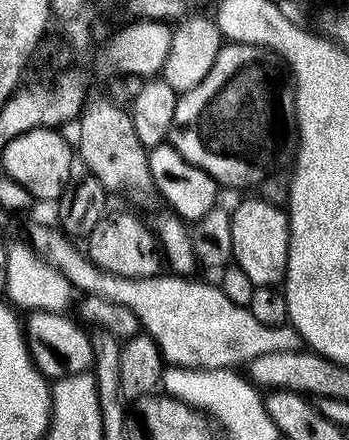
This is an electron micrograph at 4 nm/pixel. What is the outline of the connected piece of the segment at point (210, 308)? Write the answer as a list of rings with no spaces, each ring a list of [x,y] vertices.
[[[35,225],[28,231],[26,240],[32,249],[52,265],[70,283],[72,290],[80,294],[101,295],[101,299],[109,299],[109,303],[121,303],[121,307],[129,307],[133,315],[137,315],[142,332],[150,335],[157,343],[164,362],[168,366],[179,365],[183,369],[235,369],[245,367],[257,355],[269,355],[272,351],[297,351],[304,348],[305,342],[301,334],[290,323],[281,327],[269,327],[260,323],[246,305],[238,305],[229,300],[219,290],[218,284],[206,285],[203,281],[191,281],[187,275],[156,275],[153,277],[122,277],[109,271],[99,269],[87,257],[82,248],[79,249],[74,240],[62,229],[51,225]]]

